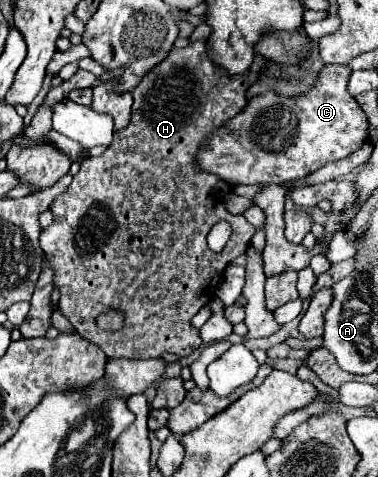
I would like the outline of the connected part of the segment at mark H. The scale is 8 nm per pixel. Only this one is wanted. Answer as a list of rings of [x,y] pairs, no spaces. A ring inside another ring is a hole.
[[[196,40],[196,42],[190,42],[188,46],[184,48],[174,48],[166,60],[162,60],[162,64],[156,64],[148,76],[144,76],[138,84],[138,88],[134,88],[134,104],[132,104],[132,118],[130,118],[130,124],[118,132],[114,132],[114,142],[108,146],[108,150],[98,156],[98,158],[86,158],[80,162],[80,172],[74,176],[72,184],[68,186],[68,190],[60,196],[56,196],[56,200],[52,202],[50,210],[54,214],[54,222],[42,230],[40,234],[40,246],[46,254],[46,260],[52,262],[54,266],[54,284],[60,288],[60,310],[62,314],[68,316],[70,324],[74,326],[76,332],[80,332],[86,340],[98,344],[102,348],[102,352],[112,360],[112,358],[158,358],[160,354],[178,354],[178,356],[188,356],[192,354],[192,350],[200,348],[202,344],[202,338],[200,338],[200,332],[190,324],[190,318],[200,310],[204,308],[216,294],[218,286],[220,286],[220,280],[224,276],[224,270],[226,266],[230,264],[230,260],[238,258],[240,254],[246,252],[248,244],[250,244],[250,238],[254,236],[256,228],[242,216],[242,214],[232,214],[224,208],[216,208],[218,204],[218,198],[216,198],[216,184],[220,182],[218,176],[210,176],[208,172],[202,172],[196,164],[194,164],[194,156],[198,156],[198,148],[202,148],[202,142],[206,142],[210,138],[210,132],[218,130],[226,120],[234,118],[246,104],[246,90],[254,84],[254,80],[258,78],[258,72],[264,68],[266,64],[266,58],[262,54],[256,54],[250,70],[244,74],[244,76],[230,76],[224,68],[218,68],[216,64],[212,64],[210,60],[210,54],[208,54],[208,46],[206,46],[206,40]],[[220,220],[226,220],[230,226],[232,226],[232,236],[226,244],[226,250],[222,252],[212,252],[206,244],[206,236],[208,232],[212,230],[212,226]],[[108,308],[118,308],[124,312],[126,320],[124,320],[124,328],[120,332],[106,332],[106,330],[100,330],[94,322],[94,318],[98,314],[102,314],[104,310]]]

